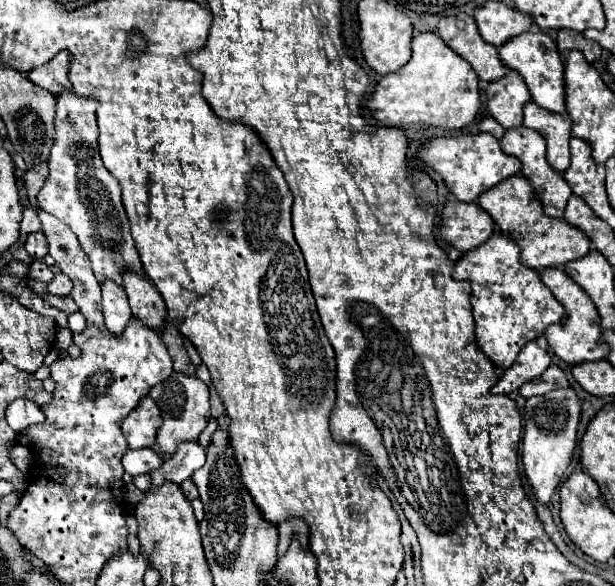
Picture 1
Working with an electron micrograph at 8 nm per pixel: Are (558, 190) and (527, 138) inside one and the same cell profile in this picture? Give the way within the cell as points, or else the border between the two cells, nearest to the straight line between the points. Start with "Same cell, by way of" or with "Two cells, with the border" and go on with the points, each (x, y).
Same cell, by way of (532, 164), (531, 149)

